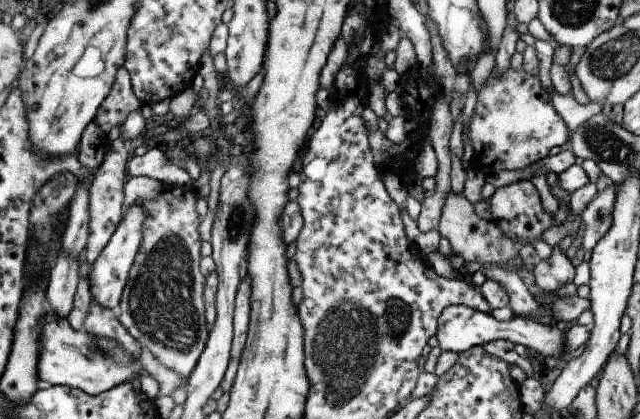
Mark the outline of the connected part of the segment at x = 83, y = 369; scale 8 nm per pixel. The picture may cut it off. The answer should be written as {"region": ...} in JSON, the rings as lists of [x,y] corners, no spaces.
{"region":[[[64,318],[43,325],[36,375],[41,385],[76,388],[90,396],[99,395],[116,385],[120,385],[120,383],[124,383],[124,381],[132,382],[134,377],[138,377],[140,391],[146,394],[150,400],[155,400],[159,390],[156,379],[150,377],[139,365],[139,362],[132,358],[130,353],[127,353],[113,338],[94,336],[83,329],[74,331]]]}

